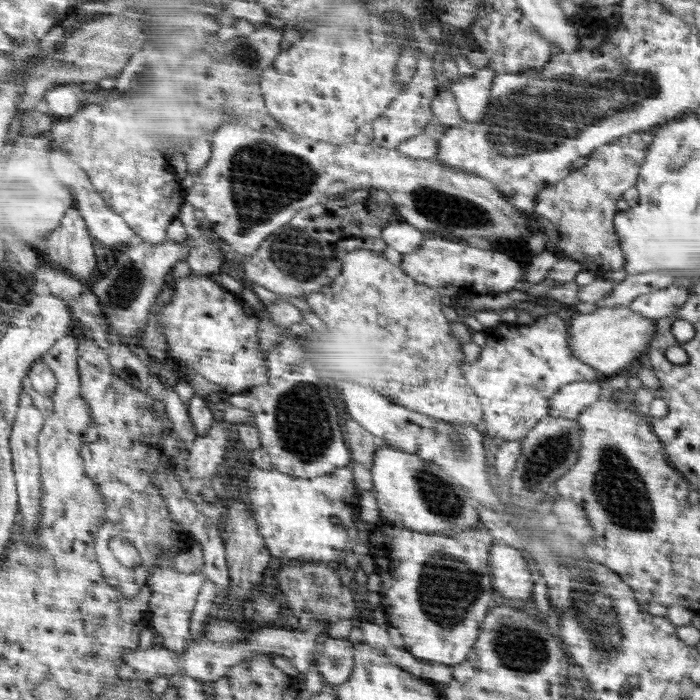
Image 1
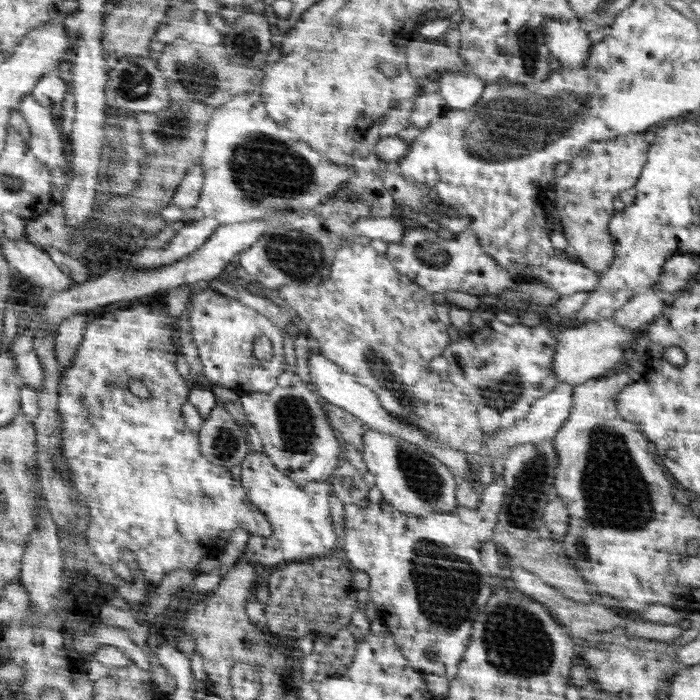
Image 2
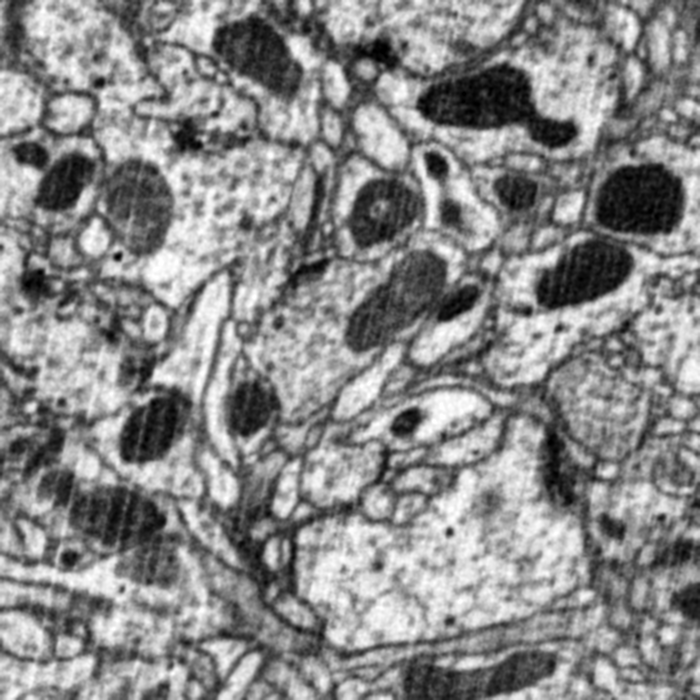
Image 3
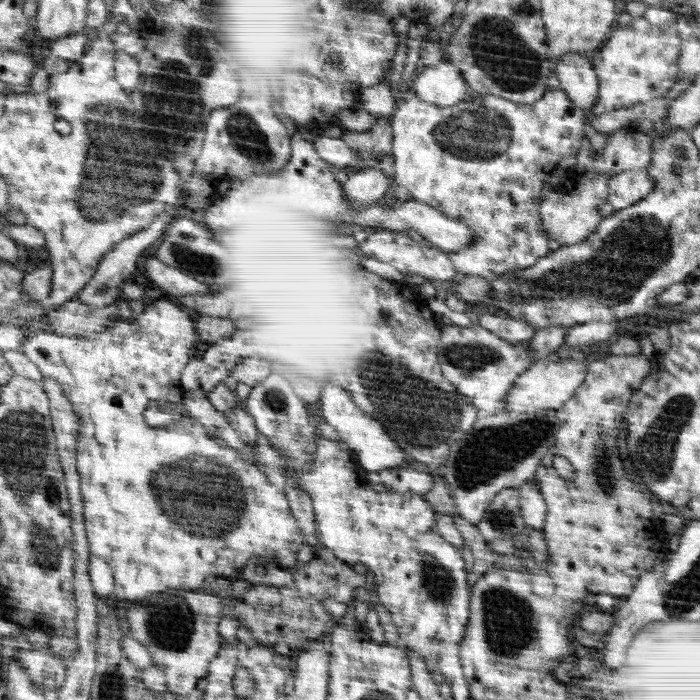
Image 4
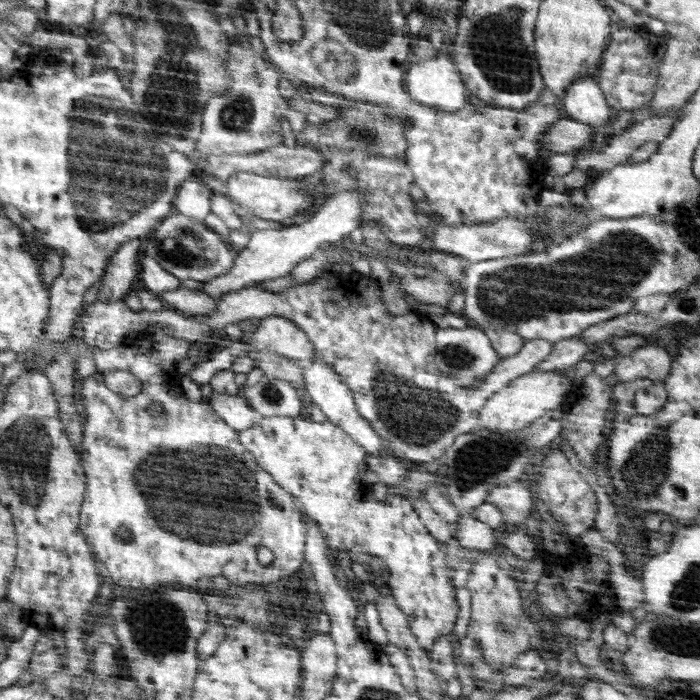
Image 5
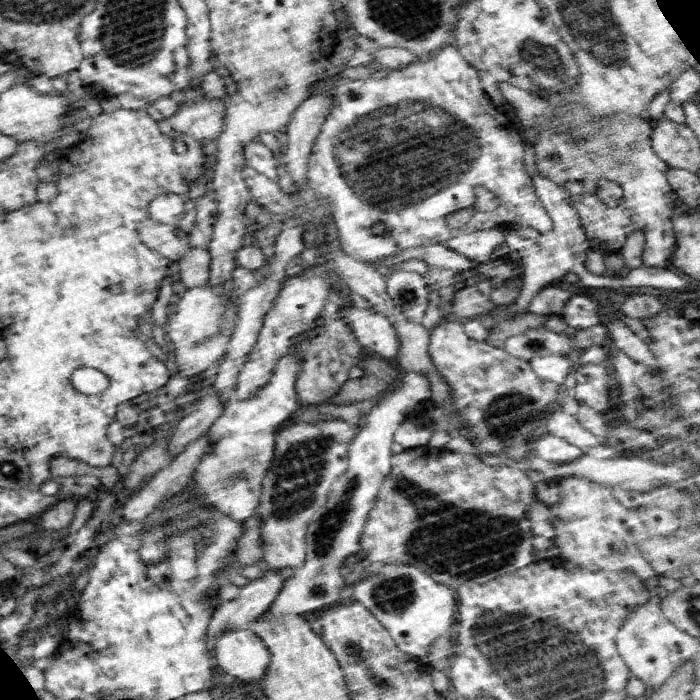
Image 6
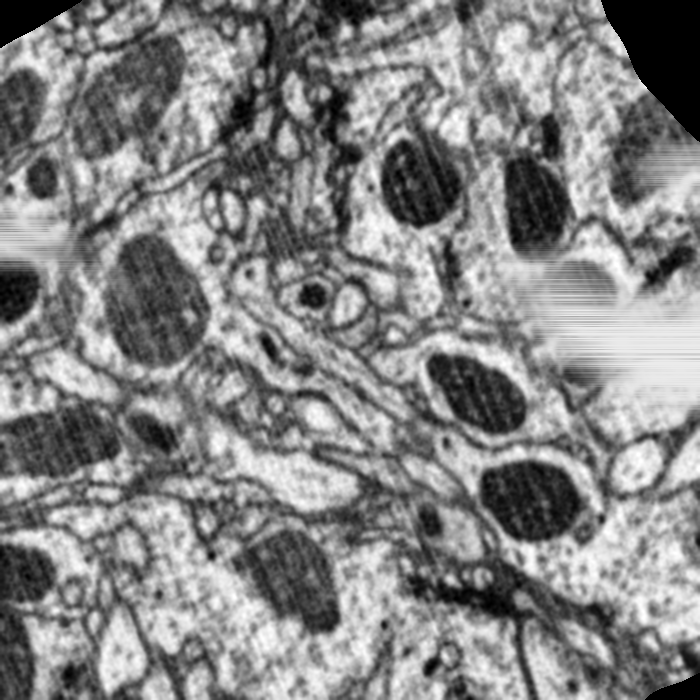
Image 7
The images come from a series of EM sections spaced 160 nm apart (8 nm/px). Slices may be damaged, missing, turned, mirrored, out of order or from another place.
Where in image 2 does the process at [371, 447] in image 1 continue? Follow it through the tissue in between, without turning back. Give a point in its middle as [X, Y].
[350, 429]

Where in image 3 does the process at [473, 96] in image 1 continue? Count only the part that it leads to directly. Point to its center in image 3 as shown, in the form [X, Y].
[93, 238]

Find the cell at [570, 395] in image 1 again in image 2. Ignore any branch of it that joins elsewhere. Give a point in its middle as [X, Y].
[548, 415]

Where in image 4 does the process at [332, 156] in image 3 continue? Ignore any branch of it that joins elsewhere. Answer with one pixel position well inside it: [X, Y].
[516, 332]

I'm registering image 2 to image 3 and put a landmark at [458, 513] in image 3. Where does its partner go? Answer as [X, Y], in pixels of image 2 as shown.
[192, 465]

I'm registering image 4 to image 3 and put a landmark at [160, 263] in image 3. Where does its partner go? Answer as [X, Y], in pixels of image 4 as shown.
[428, 156]

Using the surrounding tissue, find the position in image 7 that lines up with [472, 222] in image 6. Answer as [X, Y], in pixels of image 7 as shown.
[218, 232]

